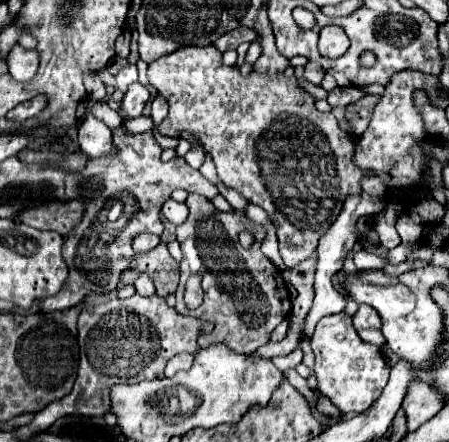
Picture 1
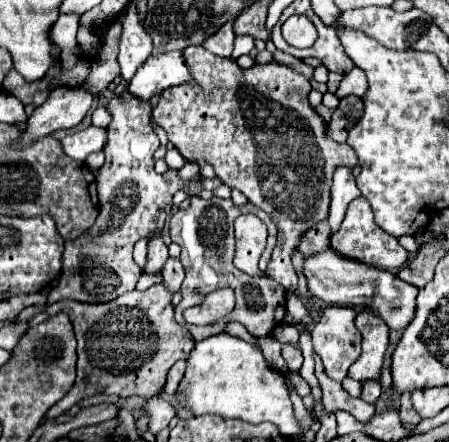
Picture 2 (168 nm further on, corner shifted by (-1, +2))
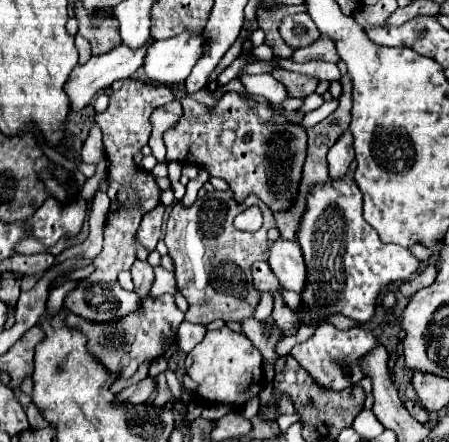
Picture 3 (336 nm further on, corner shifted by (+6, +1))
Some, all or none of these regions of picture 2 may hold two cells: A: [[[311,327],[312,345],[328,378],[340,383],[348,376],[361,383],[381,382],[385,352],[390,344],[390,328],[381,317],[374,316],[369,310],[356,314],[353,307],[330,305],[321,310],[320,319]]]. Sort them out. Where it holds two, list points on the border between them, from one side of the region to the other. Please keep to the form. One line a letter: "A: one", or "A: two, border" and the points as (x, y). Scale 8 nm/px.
A: two, border (356, 314), (353, 322), (361, 336), (361, 348), (346, 372), (348, 375)

